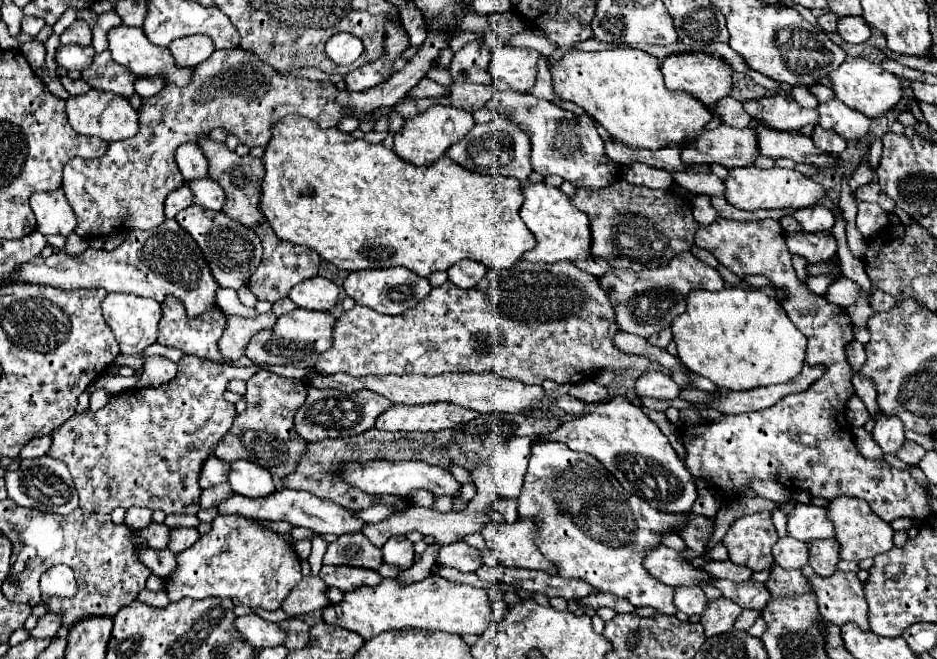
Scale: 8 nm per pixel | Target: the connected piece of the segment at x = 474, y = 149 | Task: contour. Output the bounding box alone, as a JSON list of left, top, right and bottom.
[446,119,532,183]

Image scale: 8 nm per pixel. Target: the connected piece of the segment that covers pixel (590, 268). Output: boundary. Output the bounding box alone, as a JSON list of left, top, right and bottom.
[576,257,612,277]

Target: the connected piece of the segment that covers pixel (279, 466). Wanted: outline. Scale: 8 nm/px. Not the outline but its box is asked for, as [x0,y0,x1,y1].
[216,369,308,491]

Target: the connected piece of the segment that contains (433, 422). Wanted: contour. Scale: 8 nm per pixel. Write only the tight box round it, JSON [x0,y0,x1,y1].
[376,403,478,431]

